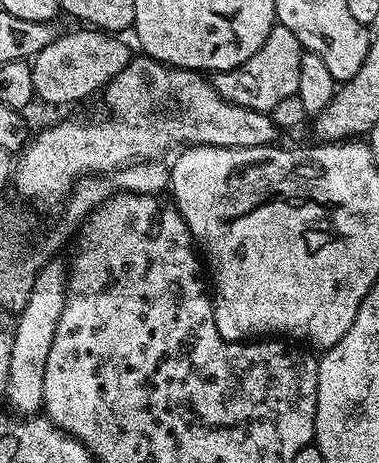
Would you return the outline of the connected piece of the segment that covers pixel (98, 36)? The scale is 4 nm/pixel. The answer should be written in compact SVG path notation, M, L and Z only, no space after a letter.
M98 30L83 31L87 32L64 31L30 61L33 70L33 90L40 101L43 99L47 104L75 104L78 100L93 95L95 91L96 95L107 87L110 80L117 78L117 74L121 74L121 70L125 70L125 66L133 59L133 52L127 49L126 42L118 35Z

